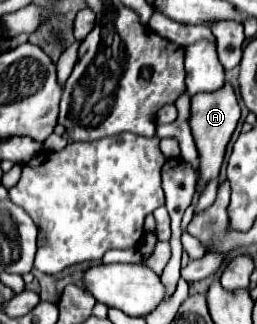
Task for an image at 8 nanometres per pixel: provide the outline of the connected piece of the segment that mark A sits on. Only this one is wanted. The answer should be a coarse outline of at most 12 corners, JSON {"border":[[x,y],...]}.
{"border":[[231,82],[191,96],[201,188],[241,118]]}

